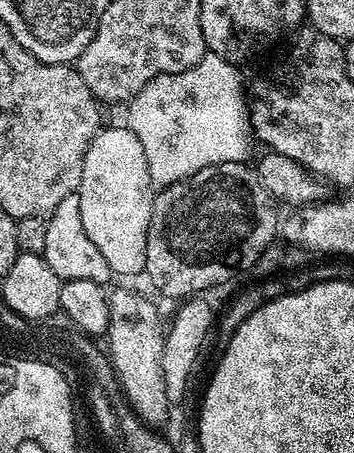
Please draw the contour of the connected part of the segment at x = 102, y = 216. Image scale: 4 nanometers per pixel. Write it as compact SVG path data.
M130 127L100 129L91 142L82 166L82 180L77 191L81 204L81 220L93 244L105 256L114 275L142 275L147 266L148 228L152 218L155 185L151 181L144 148Z

